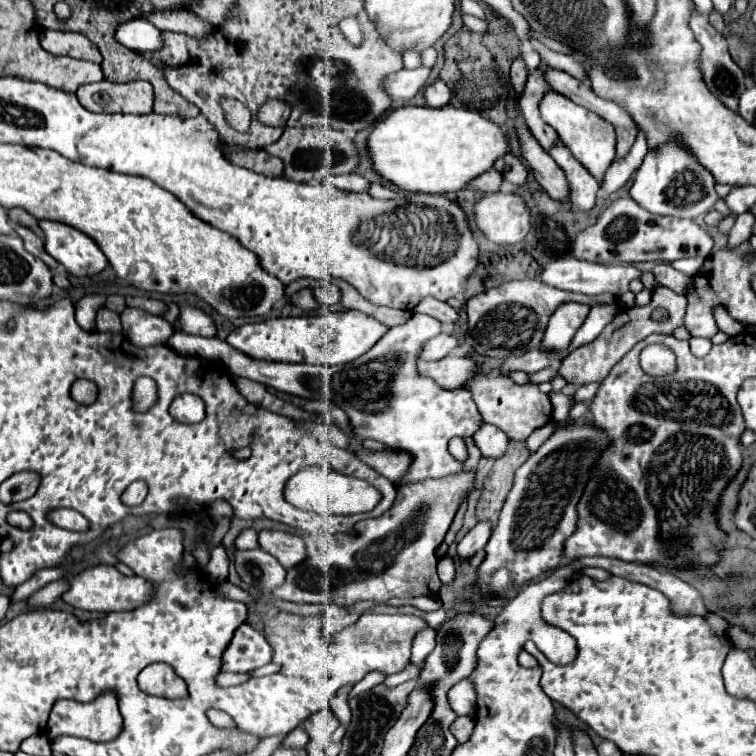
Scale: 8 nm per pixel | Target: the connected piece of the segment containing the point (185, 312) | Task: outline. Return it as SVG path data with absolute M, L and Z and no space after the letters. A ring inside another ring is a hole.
M180 303L180 315L174 331L184 331L202 337L216 337L218 329L214 319L208 313L204 313L200 307L194 307L190 303Z

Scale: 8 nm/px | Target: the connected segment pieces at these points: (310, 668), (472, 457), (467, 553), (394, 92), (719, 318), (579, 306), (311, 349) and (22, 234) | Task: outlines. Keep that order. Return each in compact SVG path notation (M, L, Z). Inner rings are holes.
M280 613L270 621L262 621L268 627L268 641L274 649L274 663L282 665L284 675L304 677L312 683L330 685L332 677L332 691L338 691L344 685L356 685L366 673L378 669L386 675L398 673L410 661L410 647L414 633L426 627L426 621L416 615L362 615L354 625L336 633L336 641L330 645L322 639L322 617L298 617L292 613ZM342 673L340 677L334 677Z
M471 437L464 438L464 442L466 443L468 449L468 461L464 463L464 469L468 469L468 471L476 471L476 467L478 467L478 463L481 459L481 453L478 447L475 446L474 440Z
M480 521L474 529L468 531L468 535L458 543L458 555L460 557L472 557L478 549L482 549L492 535L492 523Z
M418 67L418 69L402 69L398 73L392 73L384 81L384 89L394 97L394 99L412 99L418 91L422 91L428 85L432 69L430 67Z
M716 309L714 313L716 313L716 323L718 323L720 331L724 331L728 337L734 337L734 335L738 335L738 333L744 331L744 325L738 323L738 321L734 321L724 309Z
M566 301L558 305L554 315L550 317L542 345L546 349L566 349L566 345L570 345L570 337L574 337L574 333L578 331L578 325L582 325L588 311L590 311L590 305L586 303Z
M326 311L318 317L276 317L260 323L246 323L234 329L226 343L252 359L284 361L284 363L314 363L314 365L340 365L350 363L370 351L390 327L374 317L356 311Z
M16 225L14 231L16 231L18 237L24 241L26 251L30 251L34 257L42 259L50 269L56 267L56 261L54 261L54 259L44 251L44 241L42 241L42 237L38 237L32 229L28 229L28 227L24 227L24 225Z

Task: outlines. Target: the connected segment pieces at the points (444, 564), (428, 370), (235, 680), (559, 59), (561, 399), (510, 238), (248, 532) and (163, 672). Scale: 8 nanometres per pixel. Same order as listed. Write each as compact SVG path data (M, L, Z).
M442 557L438 561L438 575L440 575L440 581L442 583L452 583L454 577L456 577L456 567L454 567L454 561L452 557Z
M444 357L440 361L420 361L418 371L446 389L464 387L476 373L476 361L472 357Z
M220 673L216 681L218 681L220 687L232 687L232 685L246 683L248 679L252 679L250 673Z
M540 47L538 51L540 51L540 57L542 57L542 63L546 63L548 67L562 69L568 75L580 79L580 81L588 81L588 71L578 59L574 59L570 55L564 55L564 53L558 53L558 51L552 51L548 47Z
M556 391L550 393L550 401L552 401L552 407L554 407L554 419L556 421L566 421L572 405L576 403L574 397L568 397L568 395L556 393Z
M488 193L474 205L476 225L494 243L514 245L520 243L532 223L530 207L516 193Z
M244 529L242 533L236 538L236 549L249 550L258 547L258 535L254 529Z
M152 663L138 675L138 685L144 693L169 699L184 698L187 686L168 663Z

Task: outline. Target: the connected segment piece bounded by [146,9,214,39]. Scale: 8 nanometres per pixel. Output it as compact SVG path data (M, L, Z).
M160 11L160 13L152 13L146 15L146 19L156 25L162 31L174 31L174 33L184 33L188 37L194 39L202 39L204 35L214 33L214 27L210 23L206 23L204 19L196 17L190 11Z

